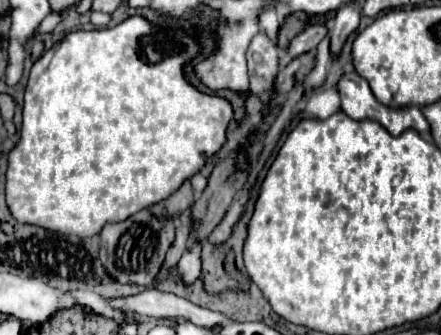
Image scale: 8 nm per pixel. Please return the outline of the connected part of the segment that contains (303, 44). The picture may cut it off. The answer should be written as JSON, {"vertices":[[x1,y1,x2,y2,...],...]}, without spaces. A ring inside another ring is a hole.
{"vertices":[[308,25,296,39,292,39,288,51,284,53,284,57,280,59,280,65,286,65,292,57,298,57,302,53,314,51,318,47,318,43,328,35,328,27,326,25]]}

